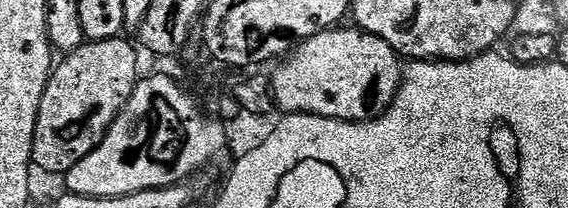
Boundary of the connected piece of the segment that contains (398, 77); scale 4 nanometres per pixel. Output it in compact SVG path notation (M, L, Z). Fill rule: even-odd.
M340 25L302 40L279 65L270 76L274 106L279 111L344 119L347 123L367 123L383 116L397 97L404 73L400 56L388 43L351 25Z

